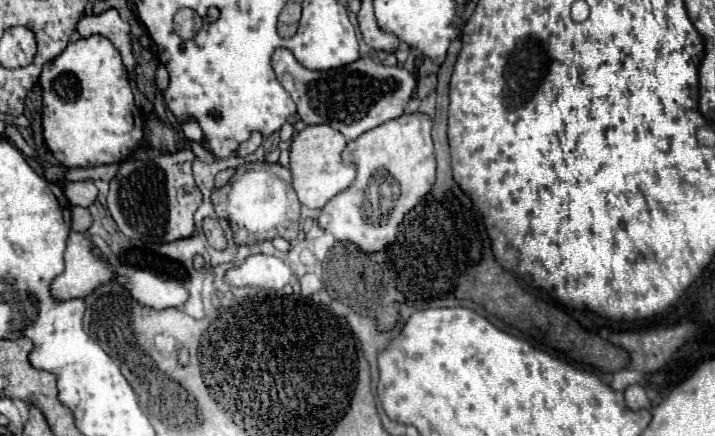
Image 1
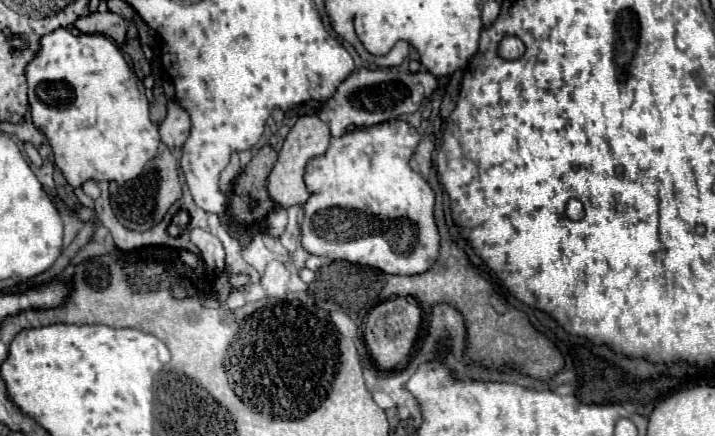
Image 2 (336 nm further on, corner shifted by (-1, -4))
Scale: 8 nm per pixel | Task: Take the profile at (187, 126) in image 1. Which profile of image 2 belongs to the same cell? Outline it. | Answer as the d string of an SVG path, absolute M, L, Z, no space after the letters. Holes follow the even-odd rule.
M178 102L168 104L166 118L158 124L160 138L168 148L182 146L186 142L186 136L190 132L190 118L186 116L186 110L180 108Z

